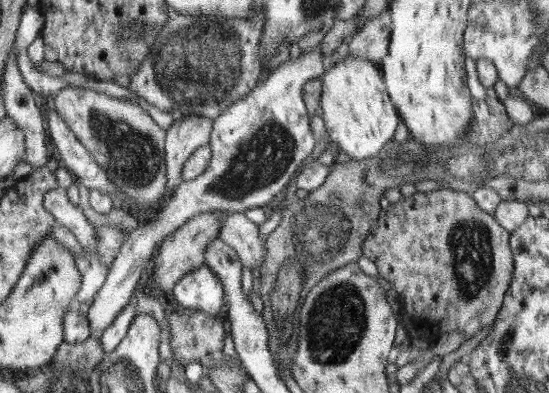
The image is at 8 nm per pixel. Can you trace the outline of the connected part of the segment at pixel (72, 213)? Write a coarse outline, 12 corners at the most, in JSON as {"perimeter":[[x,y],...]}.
{"perimeter":[[65,188],[48,190],[42,204],[81,246],[95,253],[95,228]]}

